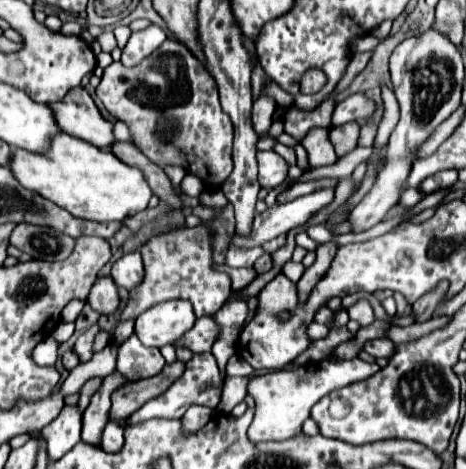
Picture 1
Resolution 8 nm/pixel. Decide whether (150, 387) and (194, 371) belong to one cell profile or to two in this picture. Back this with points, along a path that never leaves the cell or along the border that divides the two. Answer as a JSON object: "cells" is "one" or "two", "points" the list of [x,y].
{"cells":"two","points":[[136,411],[151,398],[156,398],[163,394],[165,390],[168,390],[173,385],[173,382],[176,382],[180,375],[183,375],[185,364]]}

